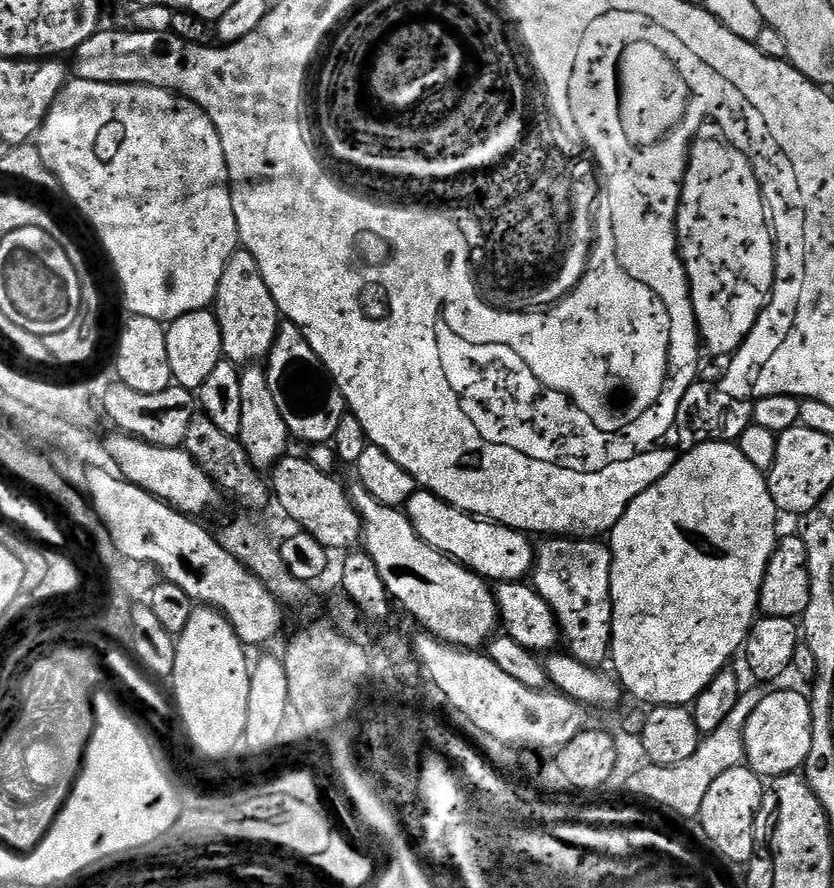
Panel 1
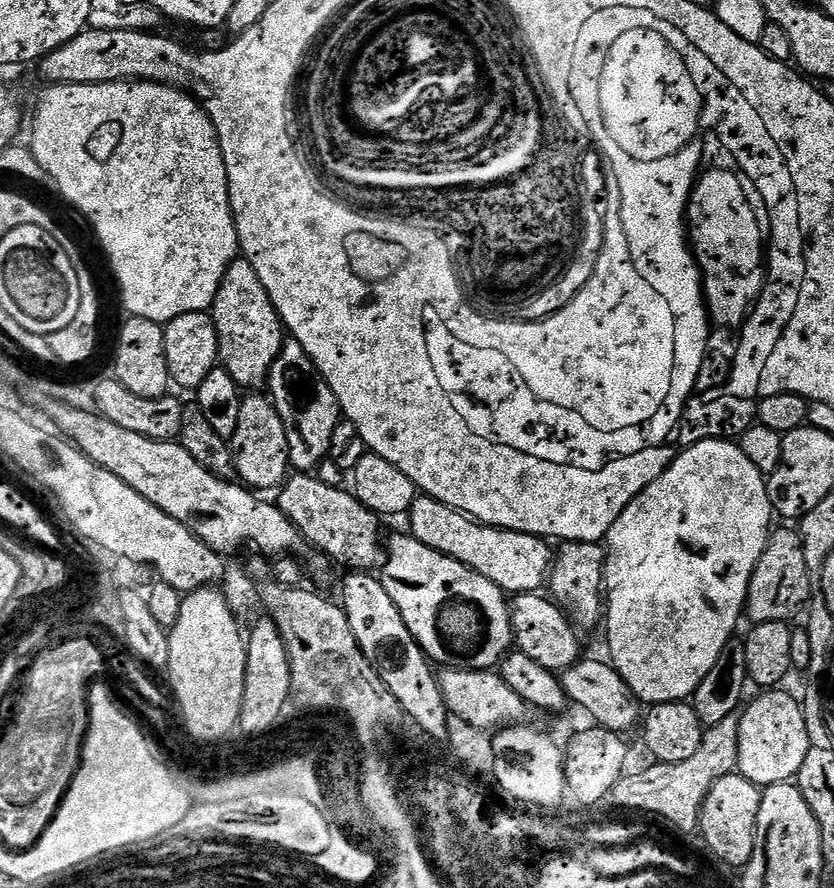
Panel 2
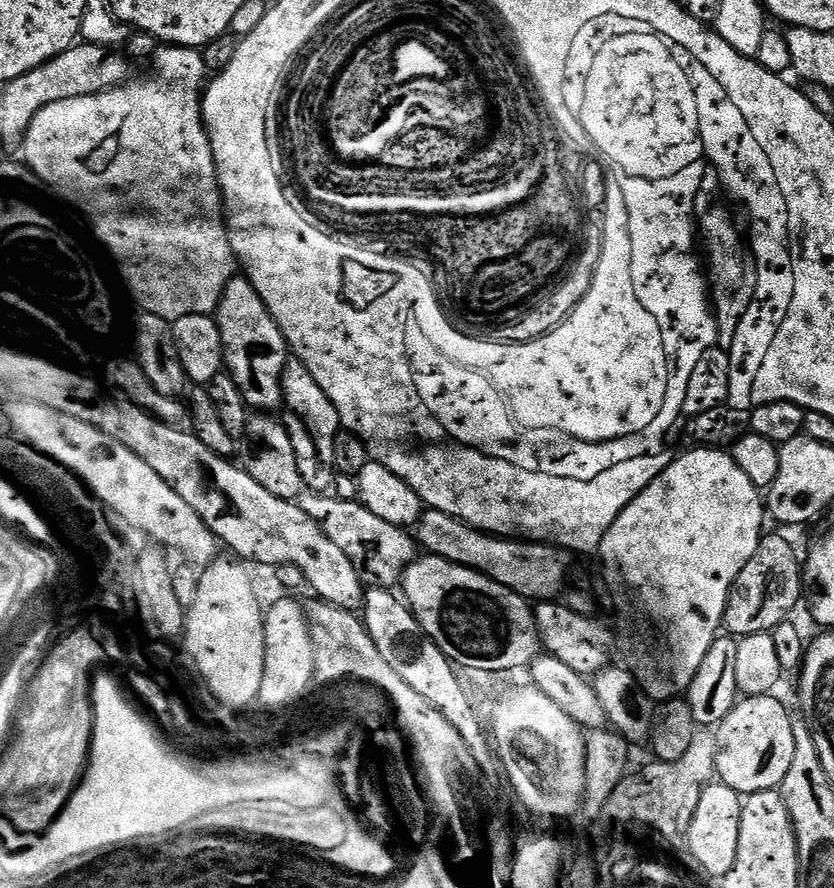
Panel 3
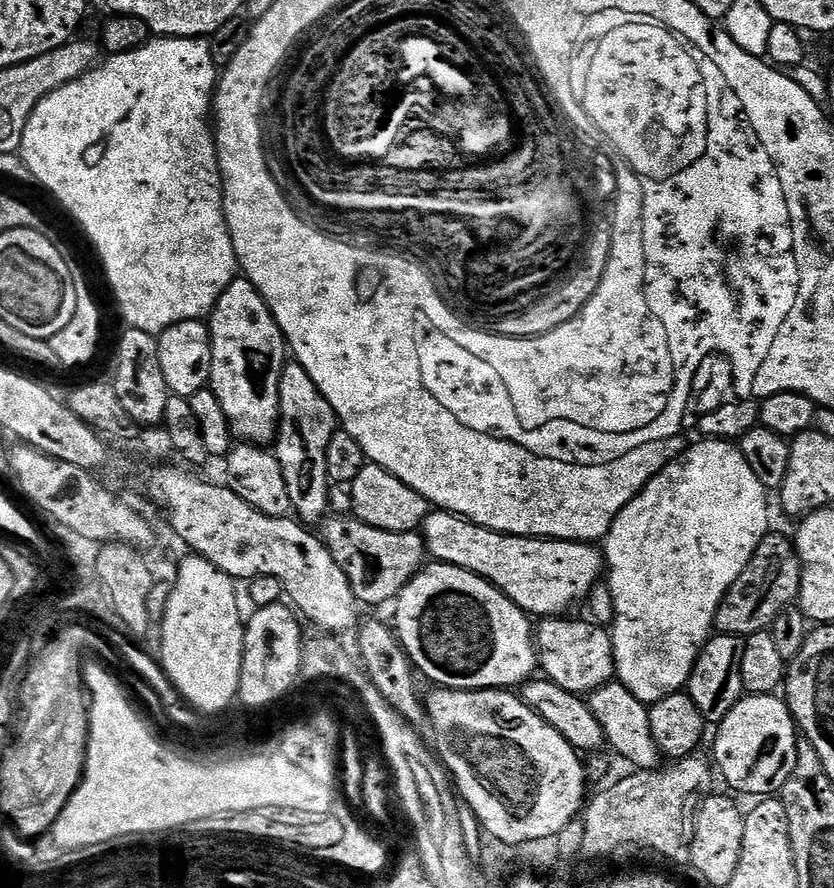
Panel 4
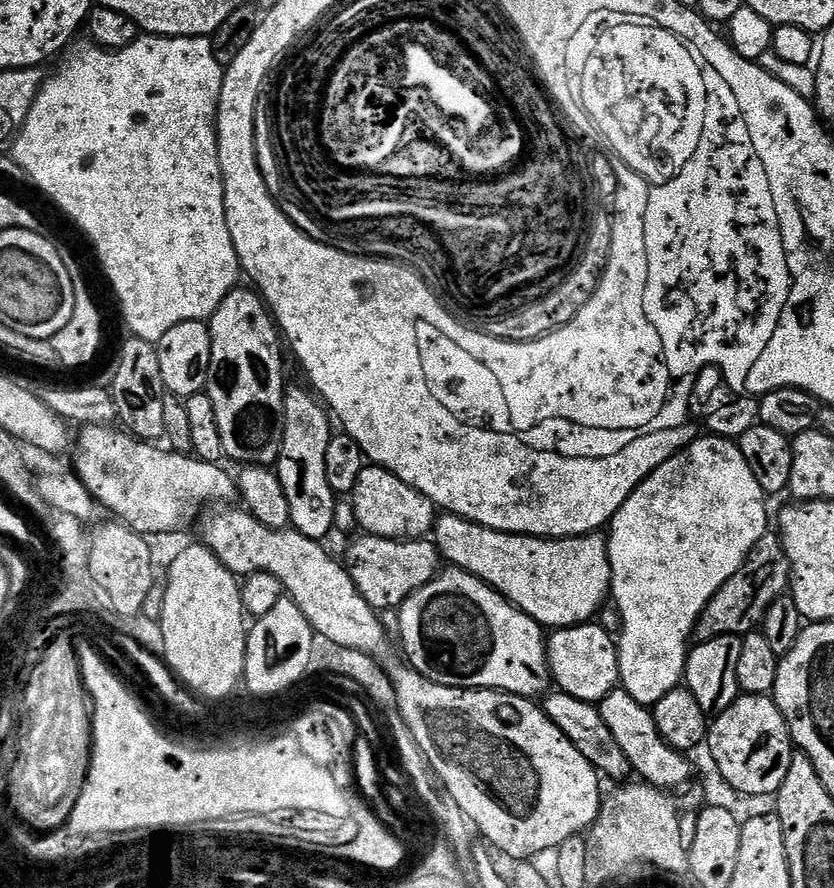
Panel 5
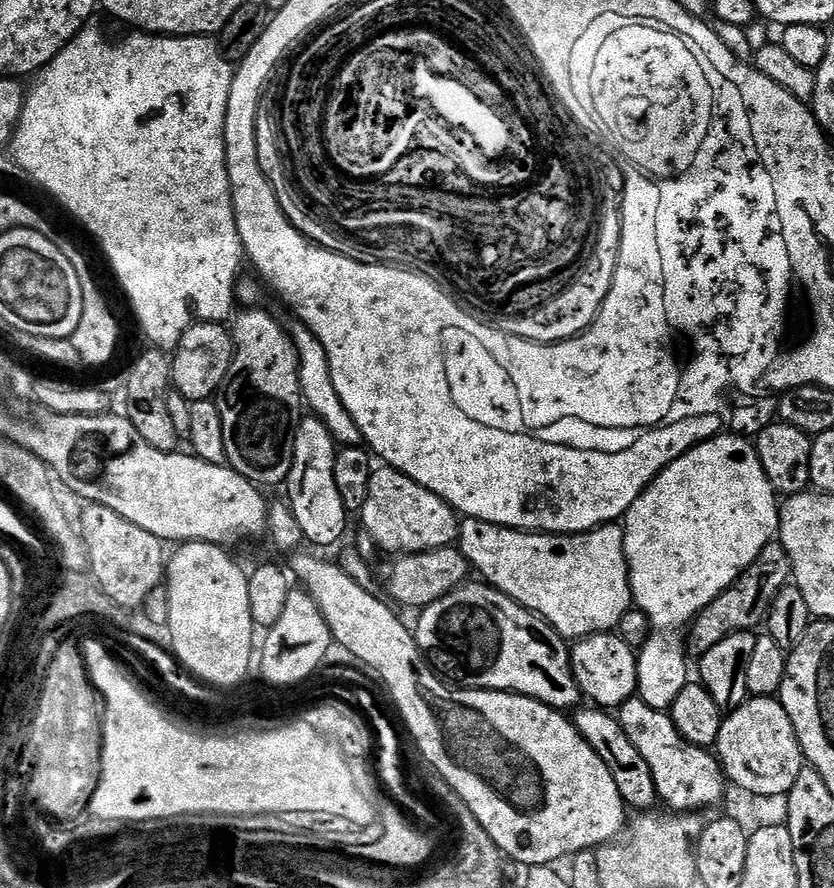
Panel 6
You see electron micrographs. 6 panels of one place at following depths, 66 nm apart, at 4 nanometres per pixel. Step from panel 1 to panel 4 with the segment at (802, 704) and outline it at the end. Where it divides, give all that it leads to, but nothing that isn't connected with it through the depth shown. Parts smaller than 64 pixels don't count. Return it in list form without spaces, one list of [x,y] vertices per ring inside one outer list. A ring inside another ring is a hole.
[[[745,695],[725,714],[723,720],[719,721],[717,728],[720,729],[717,730],[716,741],[712,744],[712,752],[716,755],[714,764],[719,775],[721,772],[725,782],[733,788],[733,793],[745,792],[748,796],[756,796],[752,798],[768,798],[783,789],[796,765],[798,729],[787,703],[779,695]]]

